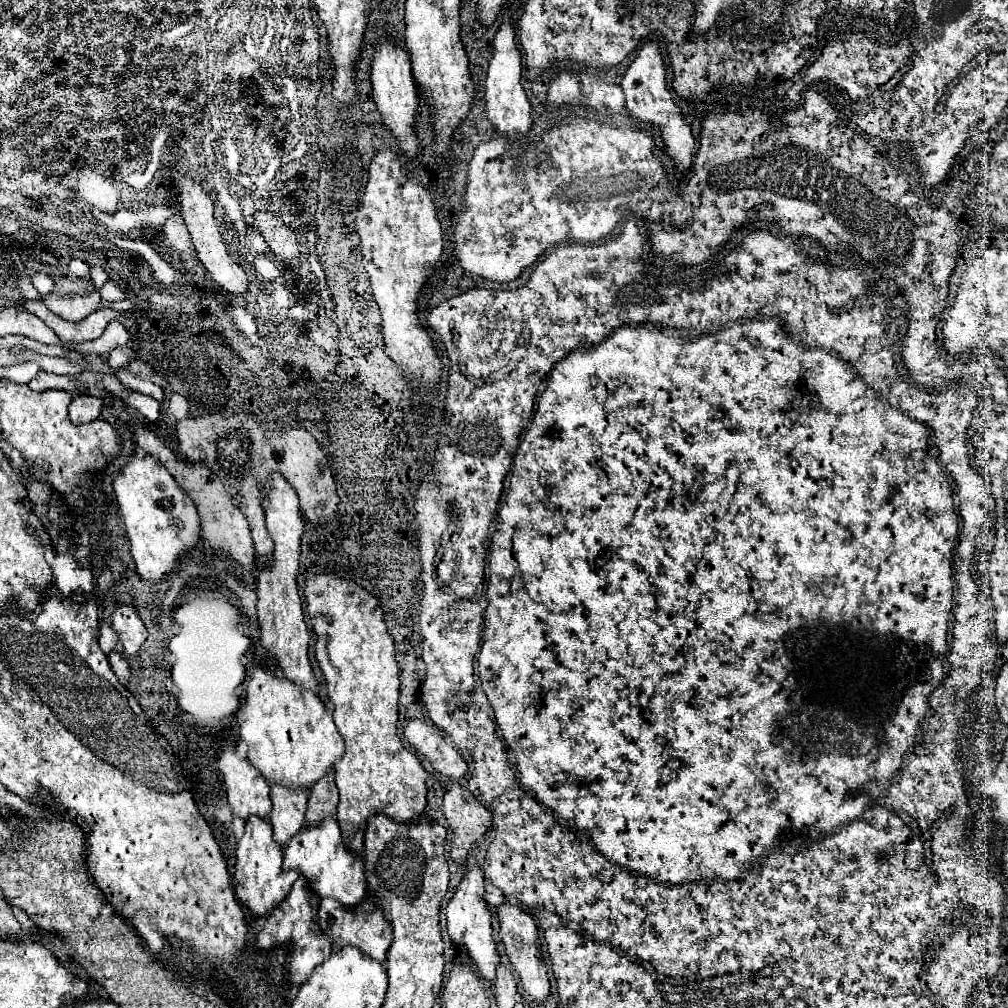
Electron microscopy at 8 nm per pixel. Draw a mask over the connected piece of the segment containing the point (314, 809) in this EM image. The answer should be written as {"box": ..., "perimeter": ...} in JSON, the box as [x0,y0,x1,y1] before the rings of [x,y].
{"box":[306,769,338,825],"perimeter":[[[330,769],[326,777],[316,781],[310,789],[308,811],[306,811],[306,825],[318,825],[324,817],[336,815],[338,805],[338,789],[334,785],[334,771]]]}

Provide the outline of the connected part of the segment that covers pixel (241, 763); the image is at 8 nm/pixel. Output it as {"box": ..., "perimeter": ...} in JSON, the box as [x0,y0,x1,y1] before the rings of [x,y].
{"box":[218,747,270,819],"perimeter":[[[222,747],[218,755],[218,767],[224,775],[228,803],[236,815],[248,819],[250,815],[268,817],[270,815],[270,787],[248,765],[248,759],[240,757],[234,747]]]}

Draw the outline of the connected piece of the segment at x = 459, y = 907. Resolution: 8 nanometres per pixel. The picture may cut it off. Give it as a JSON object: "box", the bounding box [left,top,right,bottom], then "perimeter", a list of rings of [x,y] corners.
{"box":[446,867,500,983],"perimeter":[[[472,867],[466,871],[464,879],[460,881],[452,899],[446,905],[446,921],[448,921],[446,929],[448,929],[450,939],[454,943],[466,945],[466,949],[468,949],[470,957],[474,959],[474,963],[478,965],[482,977],[492,983],[496,977],[496,965],[500,963],[500,955],[498,955],[496,941],[492,937],[492,915],[490,915],[488,905],[484,903],[484,875],[482,875],[480,867]]]}

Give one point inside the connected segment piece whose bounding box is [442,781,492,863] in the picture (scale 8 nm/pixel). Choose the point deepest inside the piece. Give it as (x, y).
(469, 819)

